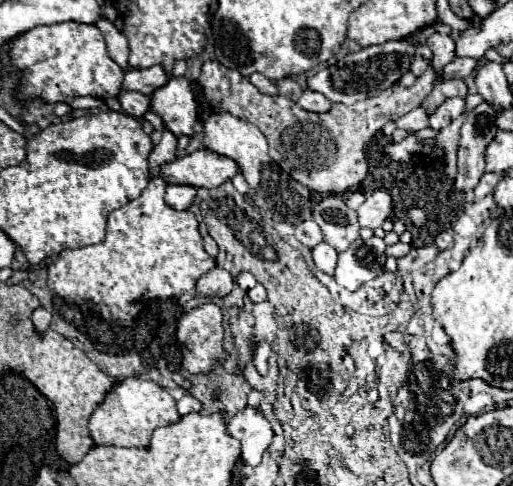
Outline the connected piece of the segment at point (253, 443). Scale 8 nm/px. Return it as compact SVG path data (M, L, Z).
M254 407L240 409L228 423L228 433L240 439L242 443L242 461L246 465L258 465L264 451L270 447L274 439L274 431L270 421L266 421L264 413Z

